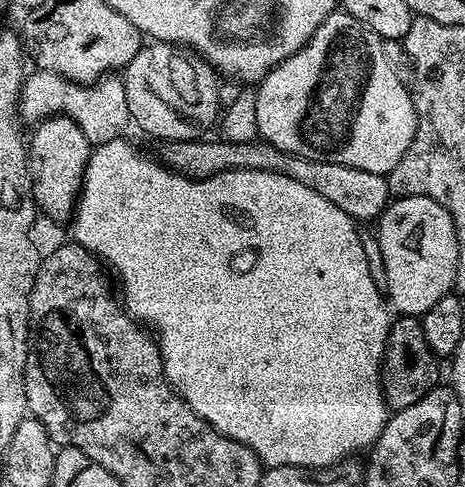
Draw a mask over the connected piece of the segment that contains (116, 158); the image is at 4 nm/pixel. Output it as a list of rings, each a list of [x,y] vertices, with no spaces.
[[[117,137],[103,145],[93,146],[82,180],[82,191],[74,207],[72,241],[75,245],[83,245],[108,266],[111,274],[114,272],[118,276],[117,288],[126,312],[156,334],[166,382],[216,432],[247,445],[263,466],[295,465],[305,469],[324,469],[327,465],[337,465],[353,458],[358,455],[354,453],[361,449],[369,450],[388,420],[388,406],[382,393],[382,360],[392,313],[387,298],[377,289],[368,273],[367,256],[361,246],[361,232],[356,221],[344,215],[336,203],[328,203],[328,199],[316,195],[312,187],[304,187],[296,183],[296,179],[288,179],[279,173],[225,169],[215,177],[184,177],[167,169],[153,156],[150,158],[138,153],[137,147],[126,140]]]

